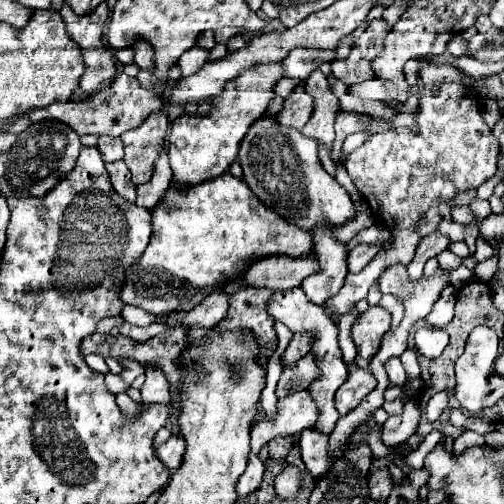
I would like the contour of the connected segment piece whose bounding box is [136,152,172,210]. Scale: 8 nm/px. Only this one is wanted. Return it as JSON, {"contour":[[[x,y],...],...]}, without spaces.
{"contour":[[[162,152],[160,158],[156,160],[156,170],[154,170],[152,180],[142,184],[142,186],[138,186],[136,204],[152,210],[158,204],[158,200],[164,196],[166,188],[170,186],[170,176],[172,176],[172,172],[170,172],[168,158],[166,158],[166,152]]]}

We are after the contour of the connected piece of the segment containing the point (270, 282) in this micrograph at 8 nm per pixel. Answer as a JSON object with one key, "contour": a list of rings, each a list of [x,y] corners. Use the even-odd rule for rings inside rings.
{"contour":[[[314,254],[308,256],[268,256],[250,266],[244,282],[254,288],[290,290],[302,284],[302,280],[318,272],[320,264]]]}

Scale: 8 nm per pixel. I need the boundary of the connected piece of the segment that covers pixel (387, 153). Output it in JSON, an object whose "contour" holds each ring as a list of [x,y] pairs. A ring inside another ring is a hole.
{"contour":[[[445,83],[441,85],[440,92],[424,92],[424,96],[420,96],[420,104],[418,104],[418,130],[416,132],[412,132],[410,128],[402,128],[402,130],[372,134],[360,148],[356,148],[348,156],[346,170],[348,170],[352,182],[366,198],[374,216],[392,232],[394,242],[388,250],[380,250],[362,272],[346,276],[342,290],[324,304],[324,310],[330,318],[340,318],[342,314],[350,312],[358,300],[366,298],[370,286],[376,282],[376,278],[384,272],[386,266],[410,264],[410,260],[414,258],[414,248],[418,248],[418,242],[420,242],[416,224],[424,218],[426,210],[432,206],[432,202],[436,198],[440,198],[440,196],[454,198],[454,194],[458,190],[478,188],[482,182],[486,182],[488,178],[492,178],[496,174],[496,160],[498,160],[500,146],[494,140],[494,134],[490,132],[490,128],[482,120],[480,100],[466,94],[464,90],[463,84]]]}

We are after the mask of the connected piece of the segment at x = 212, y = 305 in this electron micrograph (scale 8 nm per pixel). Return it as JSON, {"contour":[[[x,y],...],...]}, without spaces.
{"contour":[[[216,292],[210,294],[200,306],[196,306],[190,312],[174,312],[168,316],[168,324],[180,320],[184,326],[192,326],[192,324],[200,324],[206,328],[216,326],[228,312],[228,294],[226,292]]]}

